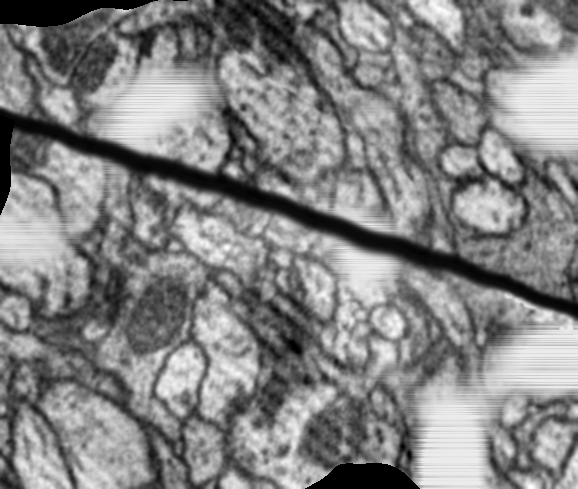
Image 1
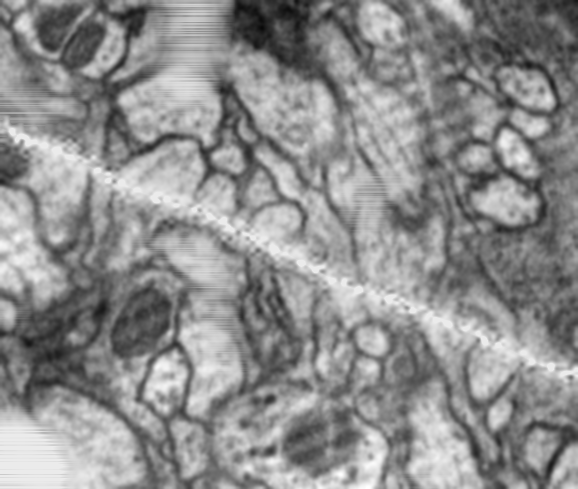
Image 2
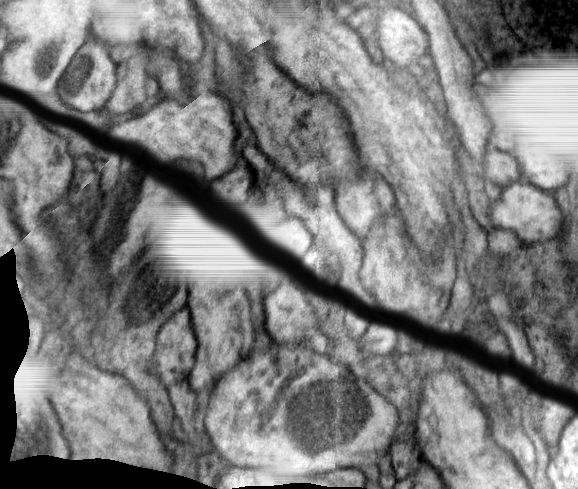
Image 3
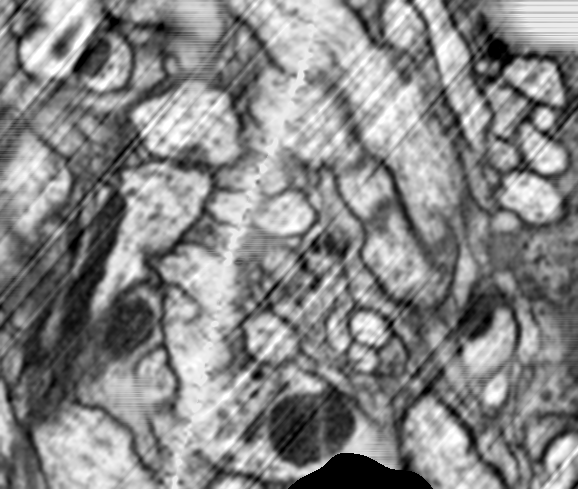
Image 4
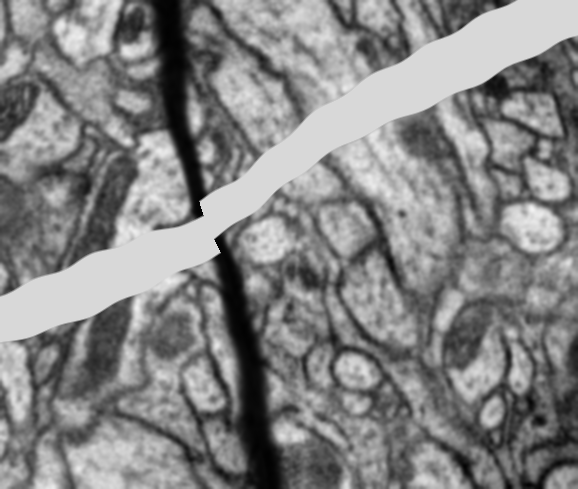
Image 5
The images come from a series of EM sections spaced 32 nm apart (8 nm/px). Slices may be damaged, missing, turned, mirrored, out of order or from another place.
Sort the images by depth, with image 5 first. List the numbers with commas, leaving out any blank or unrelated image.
5, 4, 3, 2, 1

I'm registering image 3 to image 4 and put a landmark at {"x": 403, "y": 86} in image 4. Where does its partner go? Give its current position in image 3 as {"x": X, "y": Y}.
{"x": 404, "y": 101}

